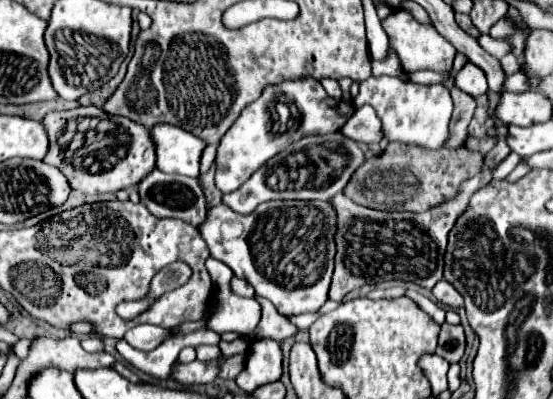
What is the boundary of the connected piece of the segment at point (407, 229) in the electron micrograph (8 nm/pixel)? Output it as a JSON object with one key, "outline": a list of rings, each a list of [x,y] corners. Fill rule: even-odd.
{"outline":[[[501,125],[497,133],[495,149],[485,155],[485,165],[479,175],[465,181],[461,185],[461,191],[455,199],[449,203],[443,203],[439,207],[433,207],[425,213],[387,213],[387,211],[375,211],[369,207],[361,207],[347,199],[343,193],[339,193],[333,201],[337,211],[337,257],[335,257],[335,273],[329,289],[329,299],[341,301],[349,291],[363,287],[365,283],[377,283],[383,281],[391,273],[385,267],[385,261],[391,261],[393,265],[393,279],[397,281],[411,281],[425,289],[433,289],[437,281],[443,279],[443,255],[447,249],[447,235],[453,229],[455,221],[459,219],[459,213],[467,209],[471,193],[481,189],[493,179],[493,169],[511,153],[507,145],[507,127]]]}

